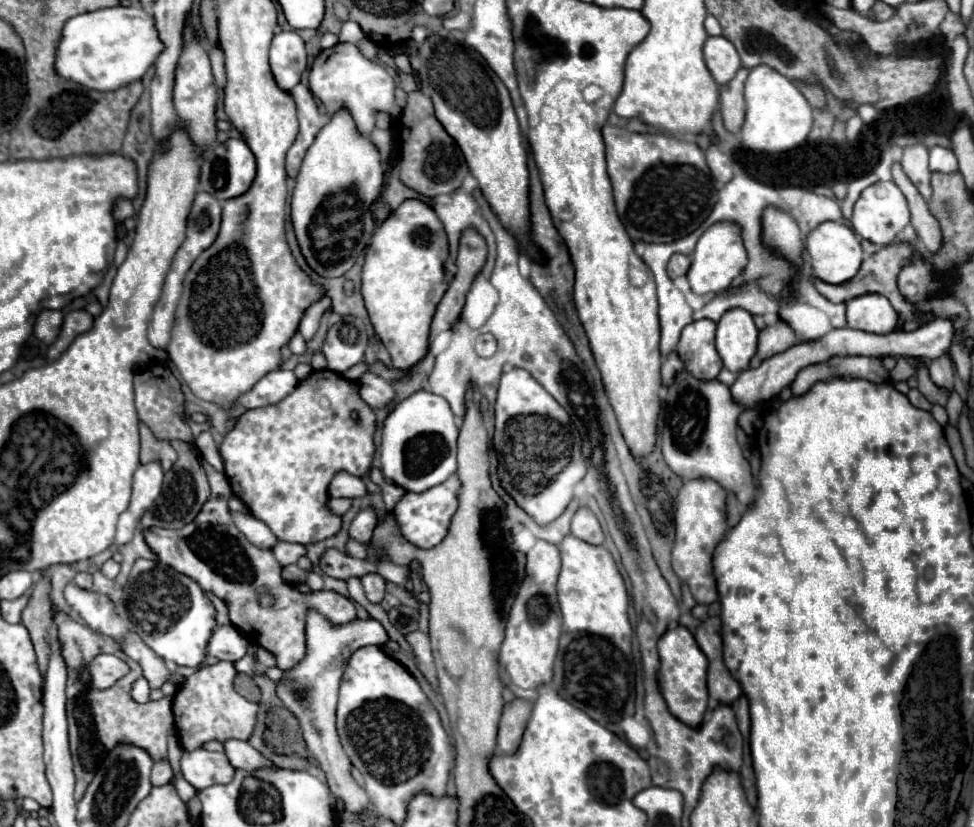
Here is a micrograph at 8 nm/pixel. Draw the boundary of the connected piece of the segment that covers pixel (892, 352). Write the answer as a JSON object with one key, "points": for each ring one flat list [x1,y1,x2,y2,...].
{"points":[[943,318,929,320,913,332,895,330,895,332,883,334,883,336,853,330,853,328,839,328,839,330,831,330,829,334,825,334,817,340,801,342,801,344,793,346,791,350,785,350,783,354,771,356,759,368,743,370,729,390,731,390,735,404,745,406,745,408,755,408,755,406,775,398,785,386,789,386,801,368,815,364,815,362,823,362,831,356,879,356,879,358,883,358,883,356,915,356,921,360,935,360,941,356,951,356,951,340,953,340,951,320,943,320]]}

